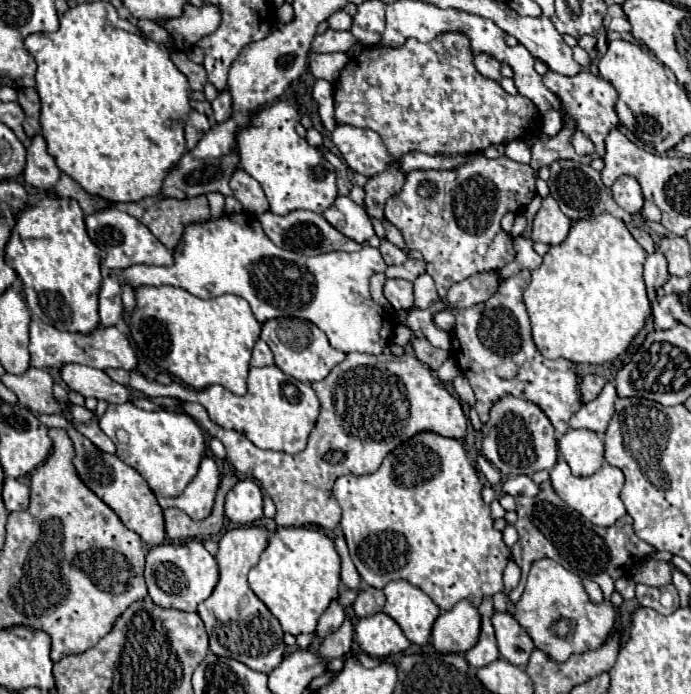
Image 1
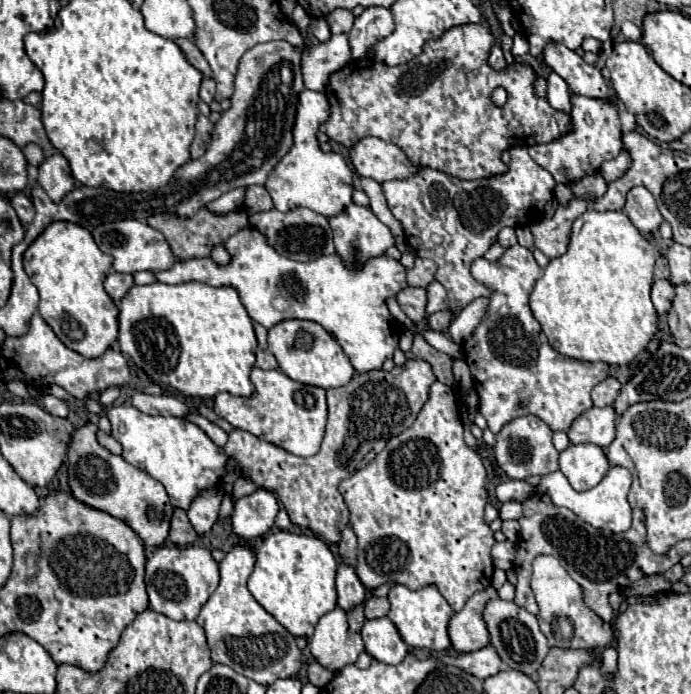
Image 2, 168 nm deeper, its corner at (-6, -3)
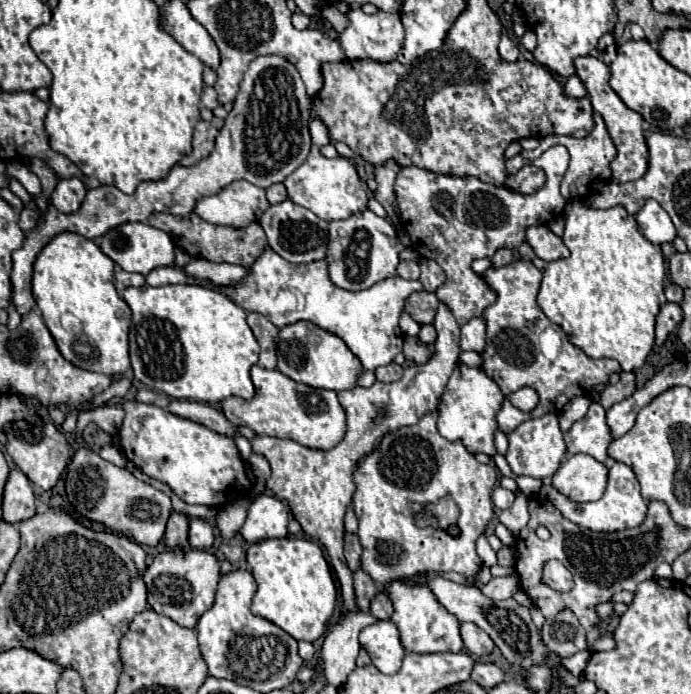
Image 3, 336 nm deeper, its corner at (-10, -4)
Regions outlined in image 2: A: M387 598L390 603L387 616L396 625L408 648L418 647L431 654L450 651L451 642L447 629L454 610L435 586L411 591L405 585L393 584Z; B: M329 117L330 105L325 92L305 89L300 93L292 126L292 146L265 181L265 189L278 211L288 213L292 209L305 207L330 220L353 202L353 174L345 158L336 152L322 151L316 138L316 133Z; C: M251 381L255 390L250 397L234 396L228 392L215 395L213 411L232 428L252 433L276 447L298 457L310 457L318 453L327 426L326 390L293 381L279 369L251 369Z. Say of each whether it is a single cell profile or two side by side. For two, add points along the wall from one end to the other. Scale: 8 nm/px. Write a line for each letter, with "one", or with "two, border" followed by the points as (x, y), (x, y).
A: one
B: one
C: one

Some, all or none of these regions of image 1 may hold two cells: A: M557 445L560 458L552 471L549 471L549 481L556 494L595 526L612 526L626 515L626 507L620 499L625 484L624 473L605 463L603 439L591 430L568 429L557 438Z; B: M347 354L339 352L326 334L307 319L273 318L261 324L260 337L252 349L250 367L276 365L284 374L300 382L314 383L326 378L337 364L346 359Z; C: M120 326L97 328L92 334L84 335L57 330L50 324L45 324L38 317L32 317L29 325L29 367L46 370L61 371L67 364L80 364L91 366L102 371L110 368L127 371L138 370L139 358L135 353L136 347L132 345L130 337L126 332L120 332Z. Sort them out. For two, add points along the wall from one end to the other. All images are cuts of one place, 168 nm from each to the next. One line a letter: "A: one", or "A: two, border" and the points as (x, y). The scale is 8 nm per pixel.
A: two, border (560, 458), (568, 466), (568, 469), (577, 476), (591, 475), (604, 462)
B: two, border (259, 339), (269, 347), (275, 364)
C: one

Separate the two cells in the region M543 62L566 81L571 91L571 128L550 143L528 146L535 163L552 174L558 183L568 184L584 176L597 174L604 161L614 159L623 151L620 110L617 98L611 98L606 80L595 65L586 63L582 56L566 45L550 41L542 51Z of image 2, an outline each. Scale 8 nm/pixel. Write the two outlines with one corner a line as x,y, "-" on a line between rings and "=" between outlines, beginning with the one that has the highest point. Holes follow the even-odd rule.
550,41
542,51
543,62
566,81
571,94
595,98
611,98
606,80
595,65
586,63
582,56
566,45
=
571,94
571,128
550,143
528,146
535,163
552,174
558,183
568,184
584,176
597,174
604,161
623,151
620,110
617,98
595,98

